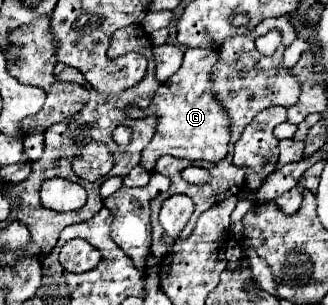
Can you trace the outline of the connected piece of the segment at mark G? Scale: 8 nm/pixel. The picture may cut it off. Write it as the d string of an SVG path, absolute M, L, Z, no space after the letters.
M186 49L182 67L164 81L150 107L148 113L156 115L156 133L152 141L142 151L142 161L148 171L154 169L158 157L162 155L174 155L184 159L204 159L204 161L220 161L228 153L228 141L230 141L230 125L228 117L224 115L222 105L214 99L210 93L210 71L218 59L218 51L214 49Z

